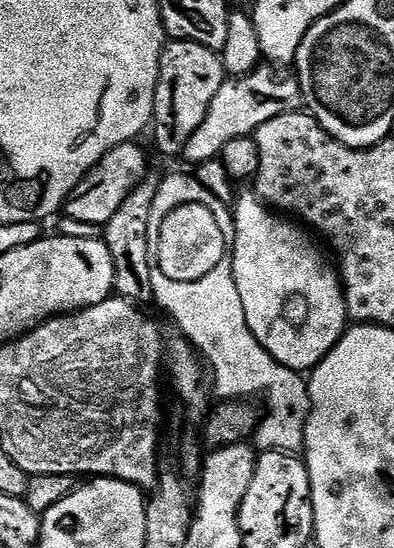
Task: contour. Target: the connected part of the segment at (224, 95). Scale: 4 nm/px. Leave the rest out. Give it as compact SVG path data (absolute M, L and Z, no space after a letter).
M255 69L251 74L241 78L231 78L221 84L201 128L193 132L189 144L183 149L182 157L191 162L215 162L220 152L229 144L229 140L250 138L261 124L273 120L282 114L294 114L303 106L303 97L299 91L298 81L294 77L278 78L270 69Z

